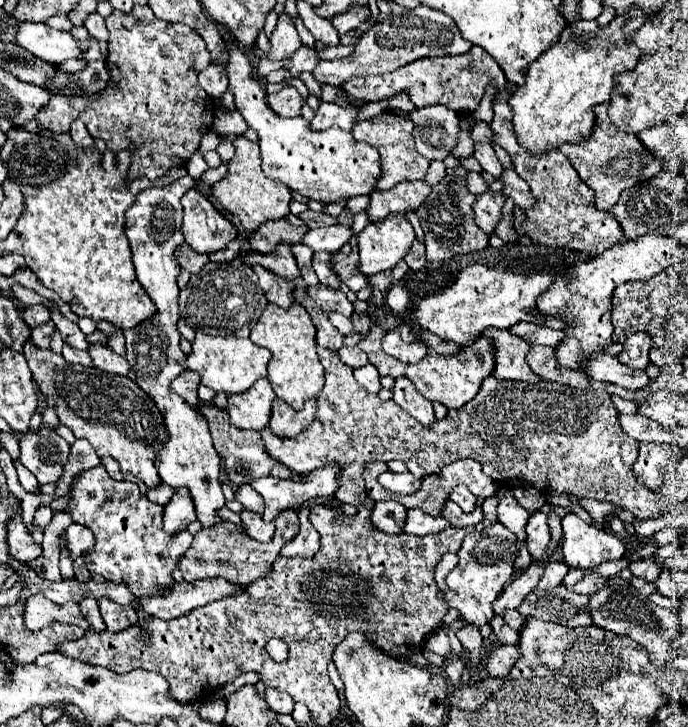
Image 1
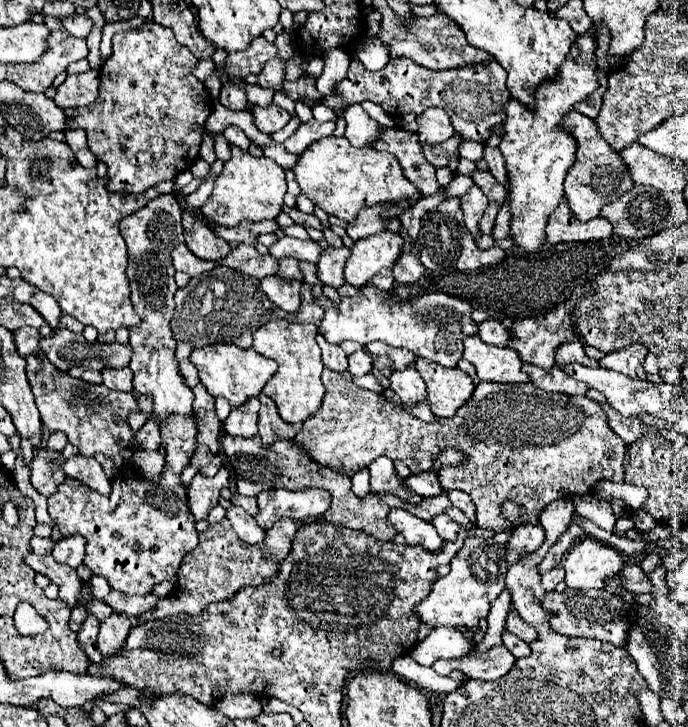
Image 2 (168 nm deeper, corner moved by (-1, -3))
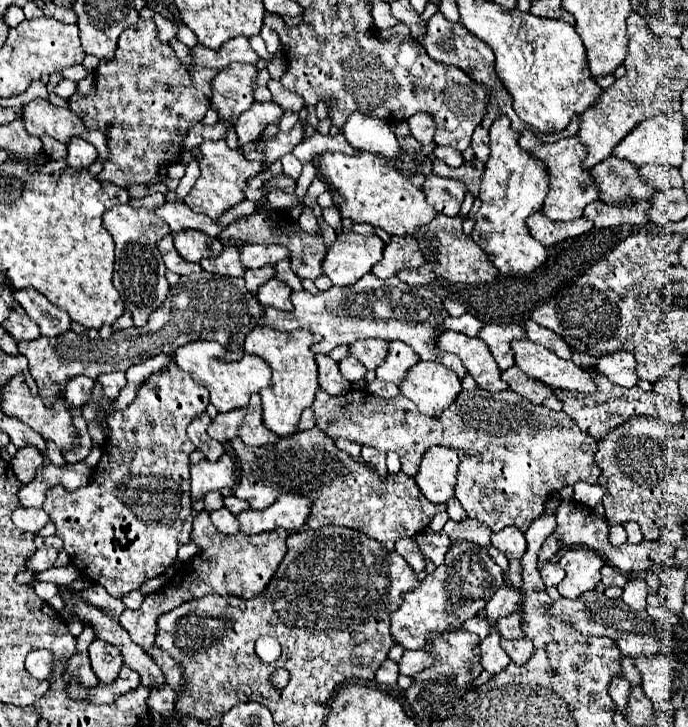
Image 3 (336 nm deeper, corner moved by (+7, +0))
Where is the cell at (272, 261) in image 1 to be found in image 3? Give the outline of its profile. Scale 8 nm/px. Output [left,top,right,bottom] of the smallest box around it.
[201,247,245,277]

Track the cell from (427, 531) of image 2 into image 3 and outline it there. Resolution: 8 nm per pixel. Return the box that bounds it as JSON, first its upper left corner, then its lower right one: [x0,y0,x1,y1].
[413,527,451,565]

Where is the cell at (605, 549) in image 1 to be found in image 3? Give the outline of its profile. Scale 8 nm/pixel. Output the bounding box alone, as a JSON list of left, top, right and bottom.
[557,547,605,597]

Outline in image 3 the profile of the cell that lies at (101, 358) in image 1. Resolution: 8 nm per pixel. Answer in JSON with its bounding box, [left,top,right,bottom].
[97,371,127,399]

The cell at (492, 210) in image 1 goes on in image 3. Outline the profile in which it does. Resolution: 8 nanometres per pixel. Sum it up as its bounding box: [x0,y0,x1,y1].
[423,175,467,217]

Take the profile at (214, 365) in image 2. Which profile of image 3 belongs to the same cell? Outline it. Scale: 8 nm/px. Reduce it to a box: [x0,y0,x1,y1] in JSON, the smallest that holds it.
[175,341,271,413]

